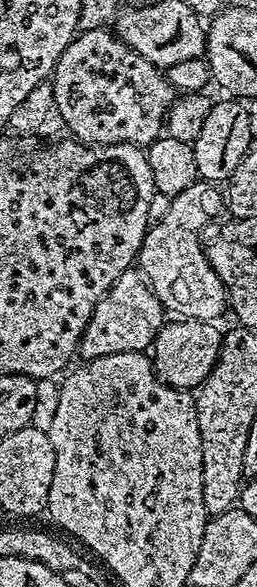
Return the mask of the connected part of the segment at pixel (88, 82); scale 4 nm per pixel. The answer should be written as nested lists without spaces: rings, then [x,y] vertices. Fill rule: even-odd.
[[[107,29],[76,34],[65,53],[61,53],[49,82],[55,98],[54,114],[63,118],[64,125],[75,134],[72,136],[84,145],[130,143],[140,149],[150,147],[164,134],[167,110],[177,98],[175,88],[167,83],[167,78],[160,68],[145,61],[145,57],[125,46],[118,35]]]

